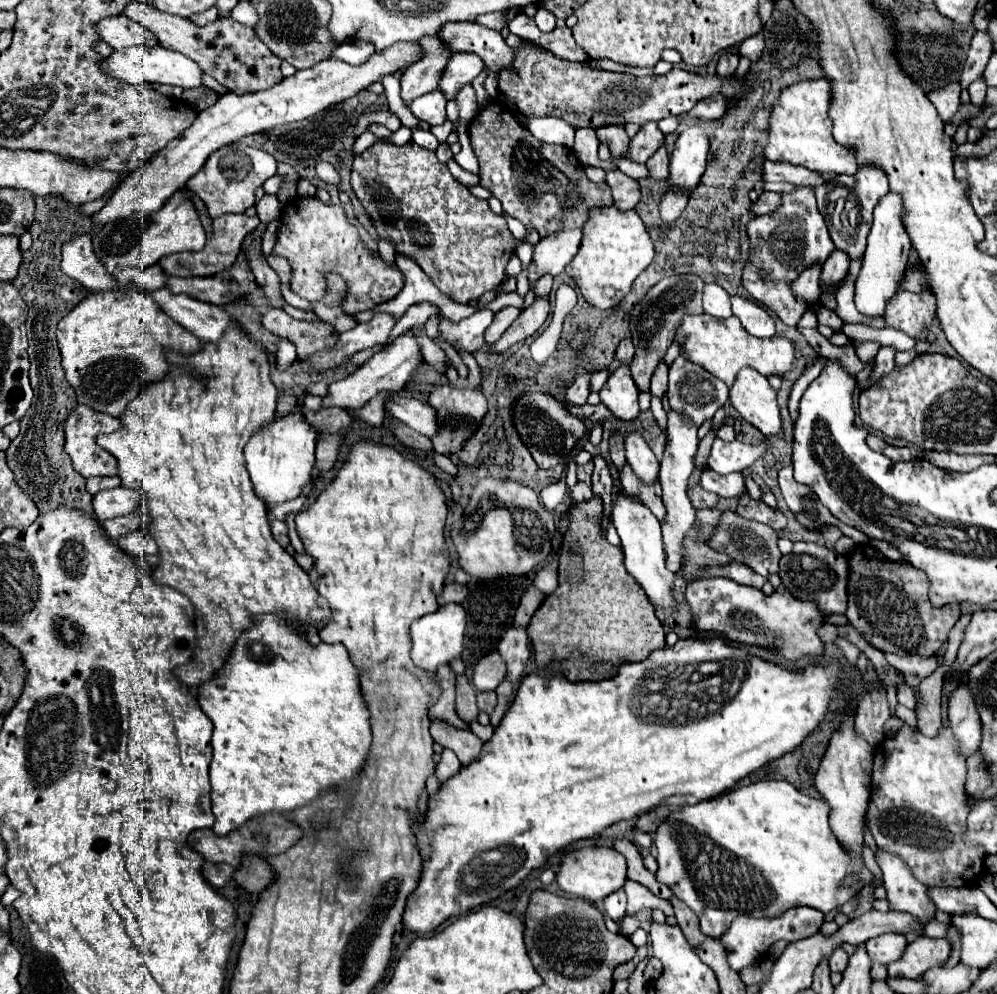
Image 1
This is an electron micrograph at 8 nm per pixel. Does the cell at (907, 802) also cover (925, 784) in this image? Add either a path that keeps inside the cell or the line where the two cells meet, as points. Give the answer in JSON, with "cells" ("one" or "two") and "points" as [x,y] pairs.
{"cells":"one","points":[[915,792]]}

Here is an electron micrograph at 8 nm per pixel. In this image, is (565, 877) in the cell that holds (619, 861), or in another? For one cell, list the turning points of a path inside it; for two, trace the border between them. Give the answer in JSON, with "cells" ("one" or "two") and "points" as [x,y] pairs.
{"cells":"one","points":[[592,879]]}

